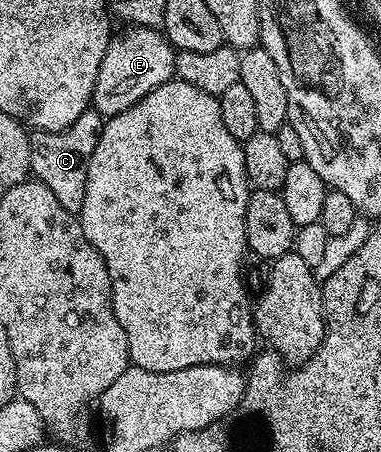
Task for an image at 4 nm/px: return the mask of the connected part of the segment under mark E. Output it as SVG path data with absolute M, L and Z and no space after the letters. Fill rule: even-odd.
M133 25L125 30L123 35L111 34L108 49L104 49L104 61L100 61L100 73L96 73L92 107L104 117L124 113L124 109L136 105L152 89L175 78L176 51L161 30Z

